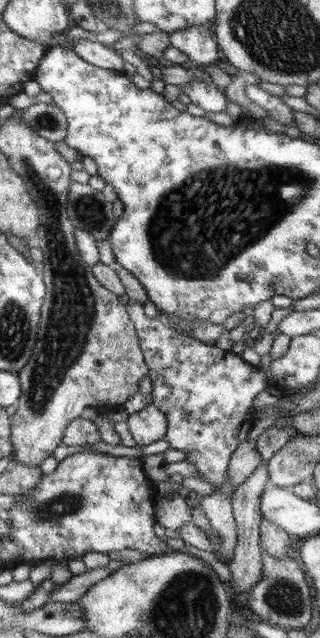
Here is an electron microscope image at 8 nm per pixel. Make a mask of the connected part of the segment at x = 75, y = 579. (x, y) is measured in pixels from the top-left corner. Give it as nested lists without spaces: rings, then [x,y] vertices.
[[[111,560],[106,567],[73,575],[73,577],[66,583],[57,585],[57,588],[51,592],[49,602],[47,603],[74,603],[75,600],[81,599],[91,586],[94,586],[94,584],[96,584],[98,581],[104,580],[104,578],[106,578],[110,573],[126,565],[126,561]]]

